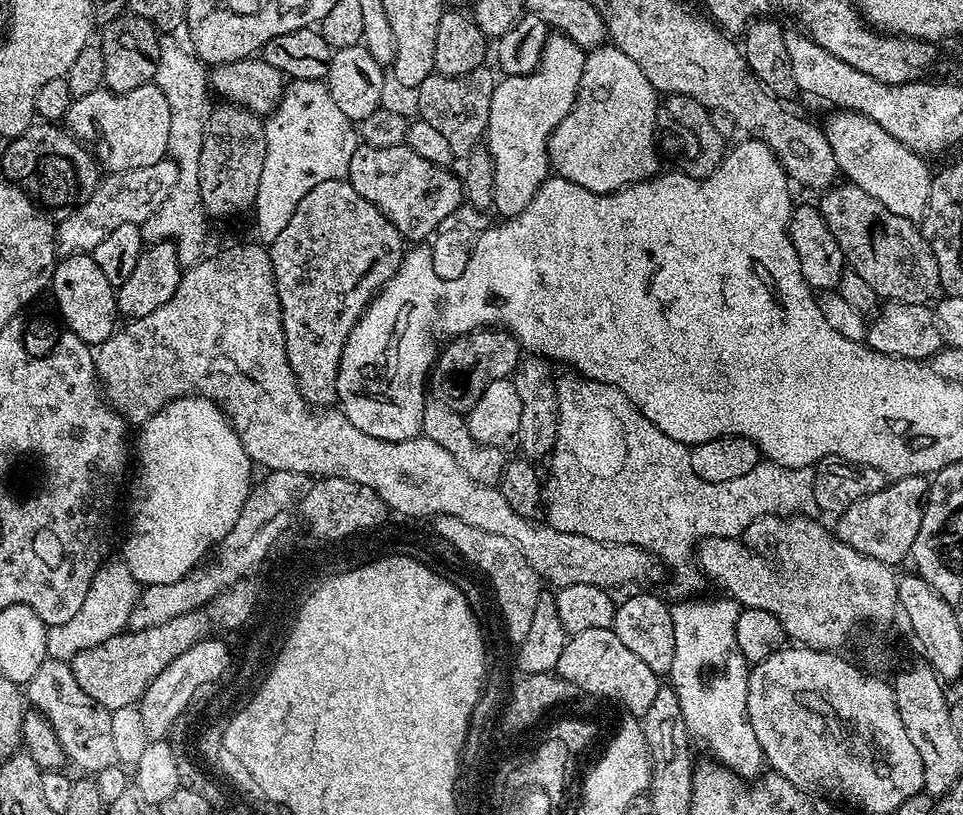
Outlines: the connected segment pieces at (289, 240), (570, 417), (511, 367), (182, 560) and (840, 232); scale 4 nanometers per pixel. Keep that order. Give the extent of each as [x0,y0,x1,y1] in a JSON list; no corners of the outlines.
[[270,178,406,406],[546,374,817,598],[430,328,522,414],[122,394,254,586],[818,182,941,305]]

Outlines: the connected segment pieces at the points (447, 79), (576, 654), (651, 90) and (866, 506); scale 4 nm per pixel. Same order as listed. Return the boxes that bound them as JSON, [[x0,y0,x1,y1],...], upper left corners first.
[[414,67,497,158],[555,628,662,718],[548,42,662,192],[835,476,929,566]]

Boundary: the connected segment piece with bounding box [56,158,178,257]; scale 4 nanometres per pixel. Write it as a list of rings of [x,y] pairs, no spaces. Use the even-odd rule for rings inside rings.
[[[170,158],[154,162],[154,166],[138,166],[138,170],[108,172],[86,202],[76,205],[64,221],[56,224],[56,251],[61,257],[87,256],[118,226],[143,225],[166,202],[178,182],[178,166]]]

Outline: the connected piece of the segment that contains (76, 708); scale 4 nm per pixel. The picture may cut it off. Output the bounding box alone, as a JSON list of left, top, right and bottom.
[26,659,118,774]

